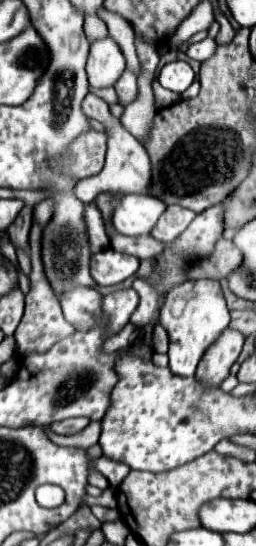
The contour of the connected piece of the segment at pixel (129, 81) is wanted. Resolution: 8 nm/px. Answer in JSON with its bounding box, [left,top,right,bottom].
[116,70,138,104]

